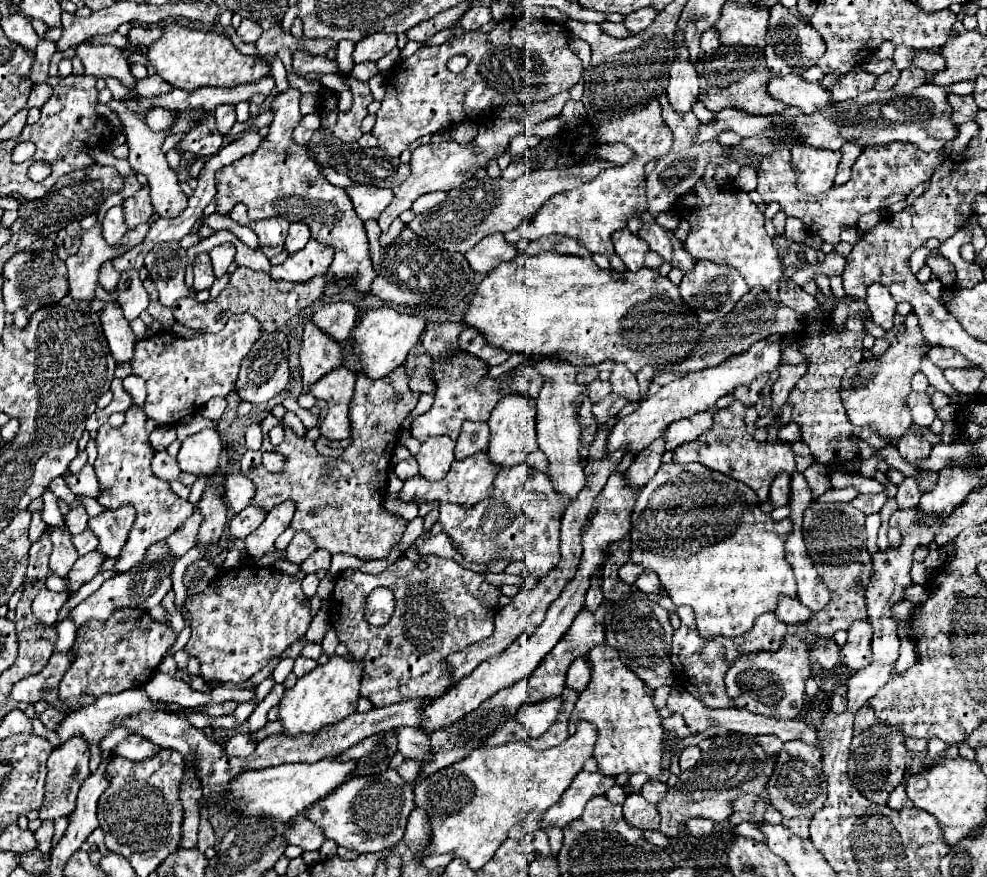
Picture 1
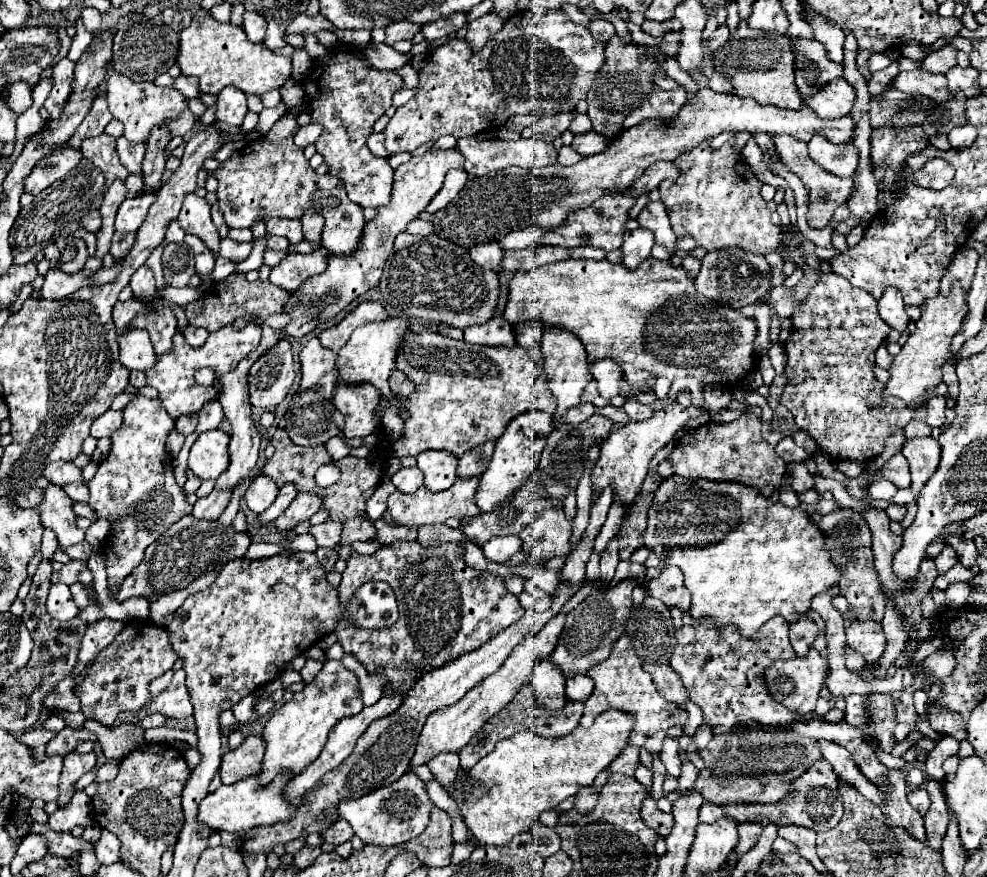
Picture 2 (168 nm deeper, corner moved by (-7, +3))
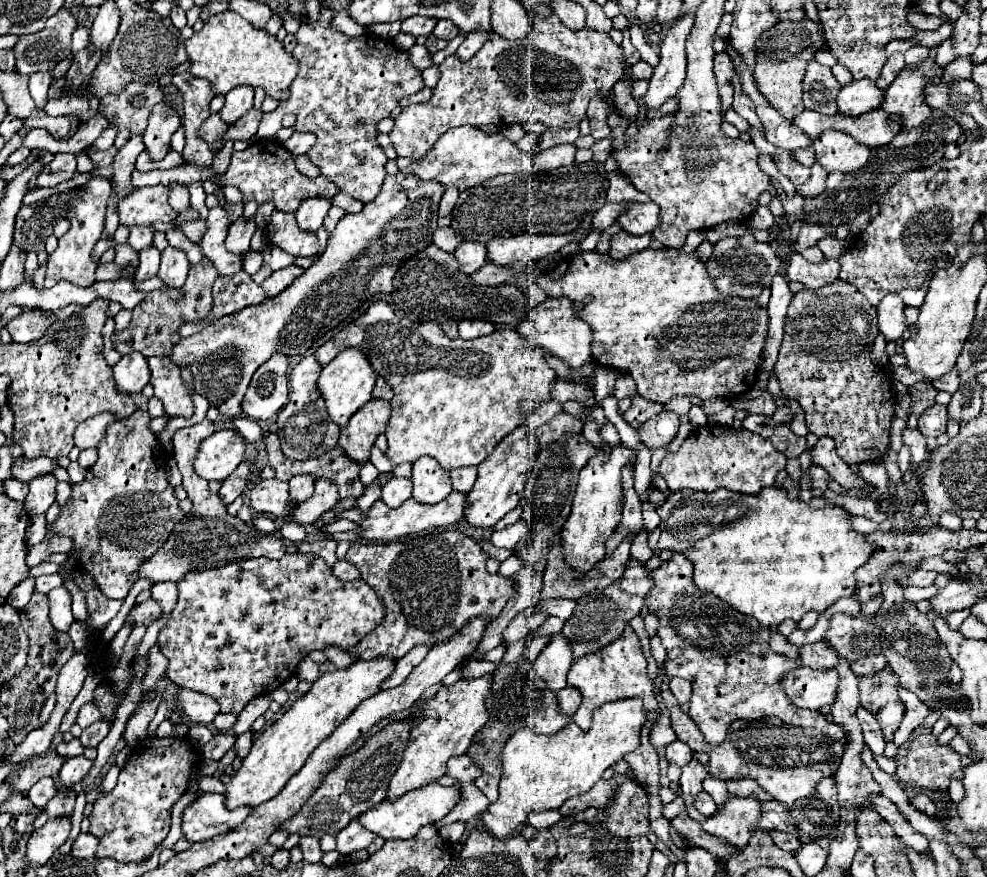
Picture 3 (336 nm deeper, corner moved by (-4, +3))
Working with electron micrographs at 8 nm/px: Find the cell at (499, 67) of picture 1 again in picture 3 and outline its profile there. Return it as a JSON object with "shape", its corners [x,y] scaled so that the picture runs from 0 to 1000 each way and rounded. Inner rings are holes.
{"shape":[[[556,17],[552,22],[542,19],[538,40],[532,47],[518,49],[514,44],[506,44],[506,40],[497,38],[495,47],[479,63],[477,70],[469,72],[463,63],[453,65],[445,79],[447,90],[439,101],[439,111],[427,120],[414,120],[400,136],[400,145],[394,152],[398,168],[404,179],[414,179],[416,184],[427,181],[439,163],[459,145],[467,143],[520,143],[520,140],[538,140],[546,138],[554,145],[570,145],[579,147],[593,136],[595,120],[599,111],[607,104],[613,113],[621,113],[621,97],[631,88],[631,56],[621,49],[617,38],[607,38],[601,33],[579,35],[568,26],[564,17]]]}

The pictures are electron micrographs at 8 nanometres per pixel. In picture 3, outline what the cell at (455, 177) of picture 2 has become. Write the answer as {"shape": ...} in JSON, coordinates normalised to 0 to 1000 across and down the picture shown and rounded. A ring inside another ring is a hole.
{"shape":[[[453,213],[449,227],[447,227],[447,234],[445,234],[445,245],[451,247],[451,245],[457,245],[461,231],[463,231],[463,225],[465,225],[465,218],[461,218],[461,213]]]}

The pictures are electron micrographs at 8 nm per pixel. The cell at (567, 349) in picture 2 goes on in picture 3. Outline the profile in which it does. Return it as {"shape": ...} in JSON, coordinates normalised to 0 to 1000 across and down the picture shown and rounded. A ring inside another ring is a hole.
{"shape":[[[570,336],[568,339],[554,339],[550,345],[544,348],[542,357],[536,359],[536,364],[526,373],[526,377],[530,380],[530,384],[546,391],[546,396],[558,400],[562,407],[574,412],[579,416],[579,421],[587,421],[593,412],[597,412],[597,407],[599,407],[599,389],[601,389],[599,373],[595,373],[595,368],[585,359],[585,355],[589,355],[593,350],[591,345],[595,345],[595,341],[589,343],[589,345],[583,345],[583,343],[579,343],[576,339],[570,339]]]}

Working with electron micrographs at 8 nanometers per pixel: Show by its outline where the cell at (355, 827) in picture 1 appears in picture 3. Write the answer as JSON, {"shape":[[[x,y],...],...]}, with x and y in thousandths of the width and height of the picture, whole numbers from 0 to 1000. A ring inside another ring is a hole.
{"shape":[[[437,893],[433,897],[427,897],[425,902],[414,902],[412,906],[400,911],[400,916],[384,916],[384,920],[372,925],[372,929],[366,929],[364,936],[368,938],[368,943],[372,943],[388,957],[416,957],[427,943],[449,934],[467,911],[469,909],[465,897],[449,897],[445,893]]]}

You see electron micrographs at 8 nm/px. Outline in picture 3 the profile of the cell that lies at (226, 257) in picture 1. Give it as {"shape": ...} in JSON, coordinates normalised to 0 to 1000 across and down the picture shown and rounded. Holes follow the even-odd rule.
{"shape":[[[246,245],[240,247],[240,250],[234,254],[234,259],[232,259],[230,284],[232,284],[232,286],[250,288],[256,266],[258,266],[258,247],[254,247],[254,250],[248,250]]]}

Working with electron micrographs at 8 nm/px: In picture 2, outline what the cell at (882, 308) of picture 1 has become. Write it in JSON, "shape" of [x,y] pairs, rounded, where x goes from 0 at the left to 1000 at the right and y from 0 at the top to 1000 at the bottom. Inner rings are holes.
{"shape":[[[900,327],[890,343],[890,357],[892,361],[908,377],[916,377],[920,373],[920,359],[914,343],[914,334],[908,327]]]}

